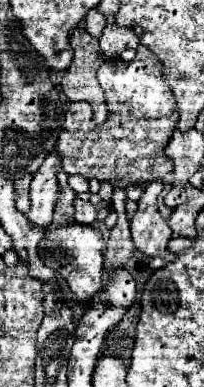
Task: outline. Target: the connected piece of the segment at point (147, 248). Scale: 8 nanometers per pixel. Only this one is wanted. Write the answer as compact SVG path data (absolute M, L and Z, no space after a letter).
M153 181L145 187L141 199L137 201L137 213L131 221L131 237L135 247L147 257L161 257L165 261L175 261L175 255L169 253L167 243L173 235L167 221L159 215L157 197L163 191L161 181Z

